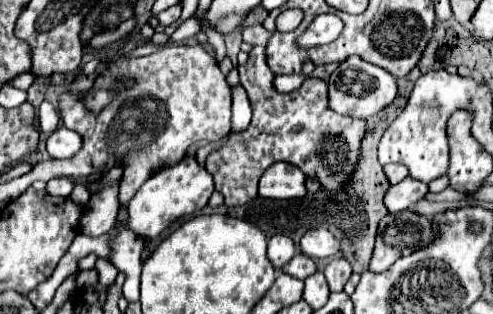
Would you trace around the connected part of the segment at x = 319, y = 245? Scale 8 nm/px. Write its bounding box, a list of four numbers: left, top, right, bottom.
[300,227,340,259]

